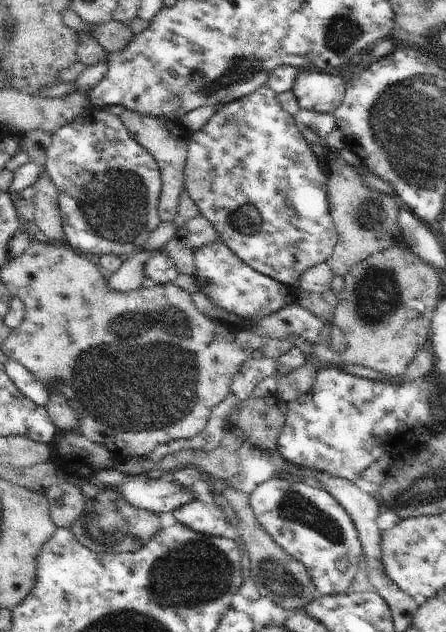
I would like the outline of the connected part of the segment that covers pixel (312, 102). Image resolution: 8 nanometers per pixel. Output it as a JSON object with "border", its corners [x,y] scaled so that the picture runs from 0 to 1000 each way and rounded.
{"border":[[[704,111],[673,114],[652,146],[673,172],[720,180],[747,180],[776,147],[778,130],[760,120]]]}

